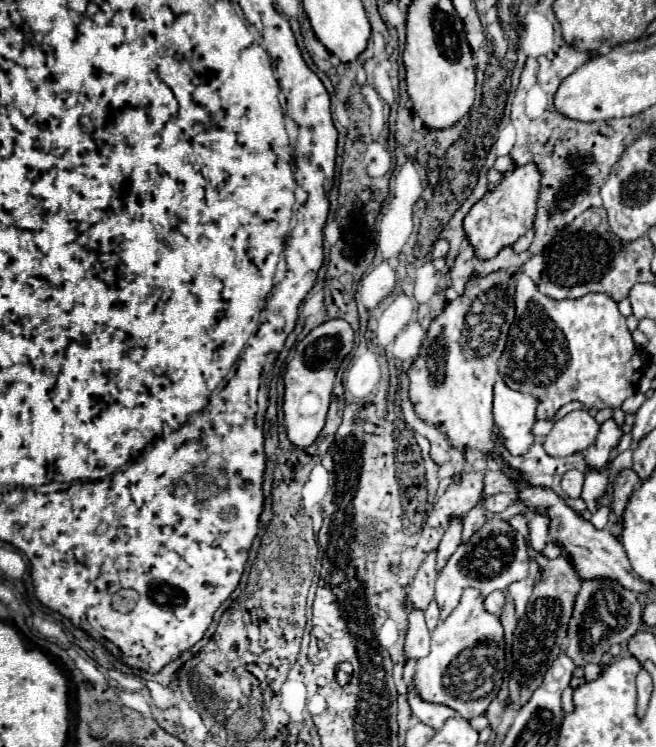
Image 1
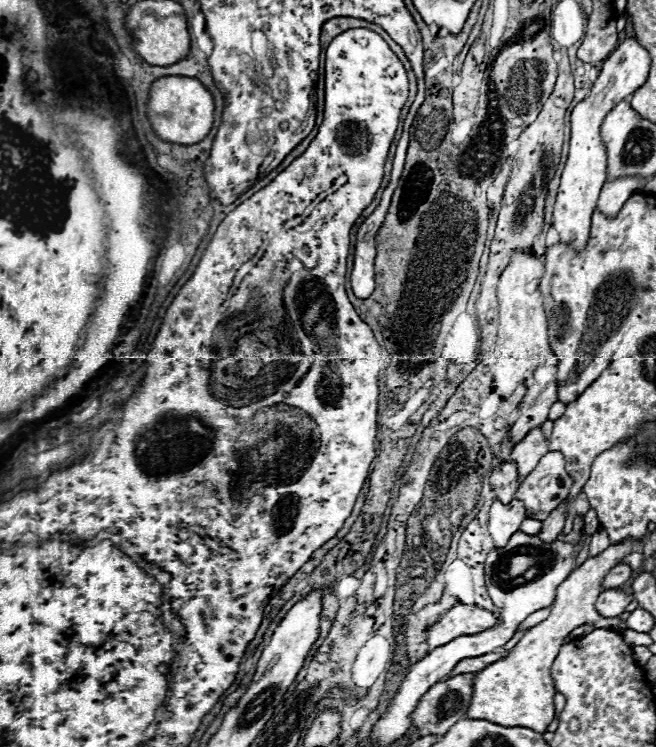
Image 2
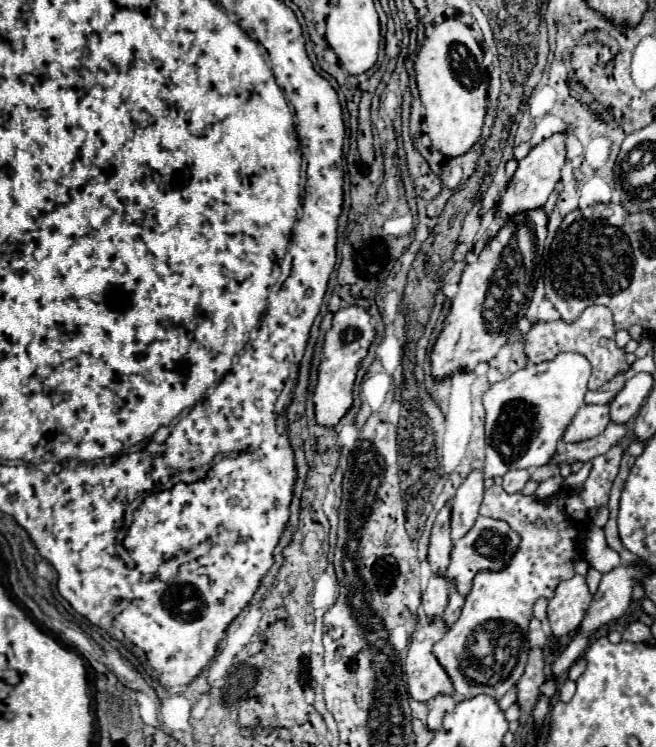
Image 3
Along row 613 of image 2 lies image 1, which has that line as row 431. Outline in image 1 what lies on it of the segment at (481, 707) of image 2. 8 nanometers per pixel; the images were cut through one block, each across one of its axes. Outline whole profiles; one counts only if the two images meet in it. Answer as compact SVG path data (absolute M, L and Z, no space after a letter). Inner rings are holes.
M574 410L560 418L544 440L544 450L550 456L570 456L584 452L596 440L598 422L588 410Z

